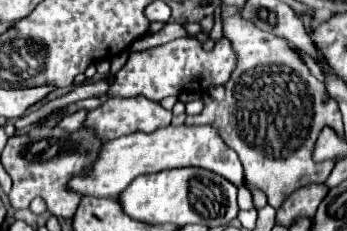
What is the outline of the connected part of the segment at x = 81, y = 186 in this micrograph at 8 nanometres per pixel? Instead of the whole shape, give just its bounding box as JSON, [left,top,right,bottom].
[70,124,244,198]

